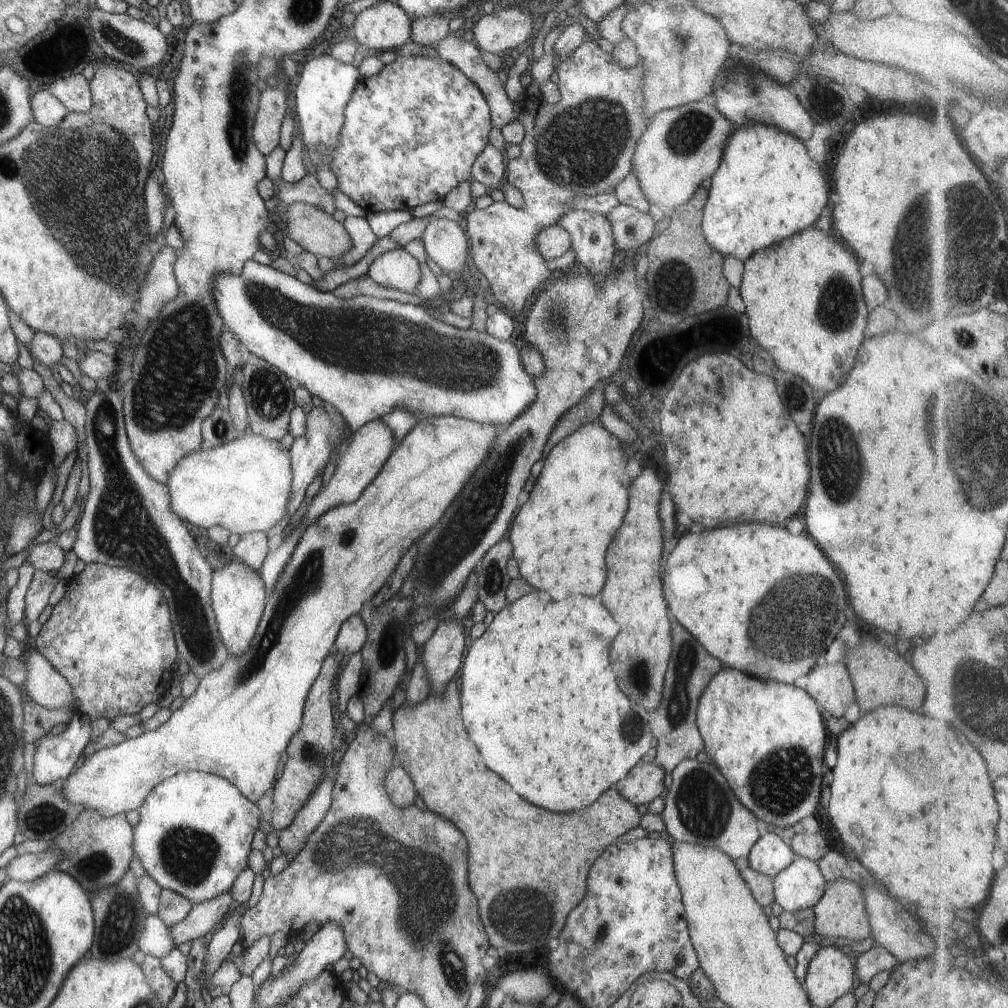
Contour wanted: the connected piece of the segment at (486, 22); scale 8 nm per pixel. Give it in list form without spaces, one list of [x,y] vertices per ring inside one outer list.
[[[499,8],[497,12],[475,18],[469,27],[473,43],[482,52],[501,54],[525,42],[532,27],[538,26],[539,18],[531,16],[523,8]]]

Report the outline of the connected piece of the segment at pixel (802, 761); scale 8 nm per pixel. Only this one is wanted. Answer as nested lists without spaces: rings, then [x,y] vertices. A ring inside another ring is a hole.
[[[722,667],[715,676],[711,677],[709,684],[703,689],[699,697],[696,708],[696,726],[703,740],[704,752],[708,762],[713,763],[723,778],[727,781],[731,792],[736,796],[737,800],[751,811],[756,818],[763,820],[766,824],[775,824],[781,829],[795,824],[804,816],[814,813],[815,806],[819,802],[819,790],[821,790],[821,772],[823,772],[823,751],[826,745],[826,728],[824,720],[817,710],[816,702],[805,692],[792,684],[778,683],[773,680],[755,678],[749,674],[745,674],[733,668]]]

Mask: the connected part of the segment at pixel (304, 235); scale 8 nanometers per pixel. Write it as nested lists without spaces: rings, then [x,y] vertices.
[[[293,202],[293,204],[287,205],[282,220],[285,223],[284,234],[299,244],[303,251],[310,252],[316,257],[325,256],[330,259],[335,258],[335,256],[340,257],[351,248],[351,238],[343,225],[318,207],[303,204],[303,202]]]

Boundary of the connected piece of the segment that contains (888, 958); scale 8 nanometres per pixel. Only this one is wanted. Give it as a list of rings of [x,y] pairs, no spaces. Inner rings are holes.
[[[874,944],[869,950],[859,953],[855,960],[855,974],[857,983],[865,984],[882,970],[891,971],[898,960],[890,955],[883,946]]]

